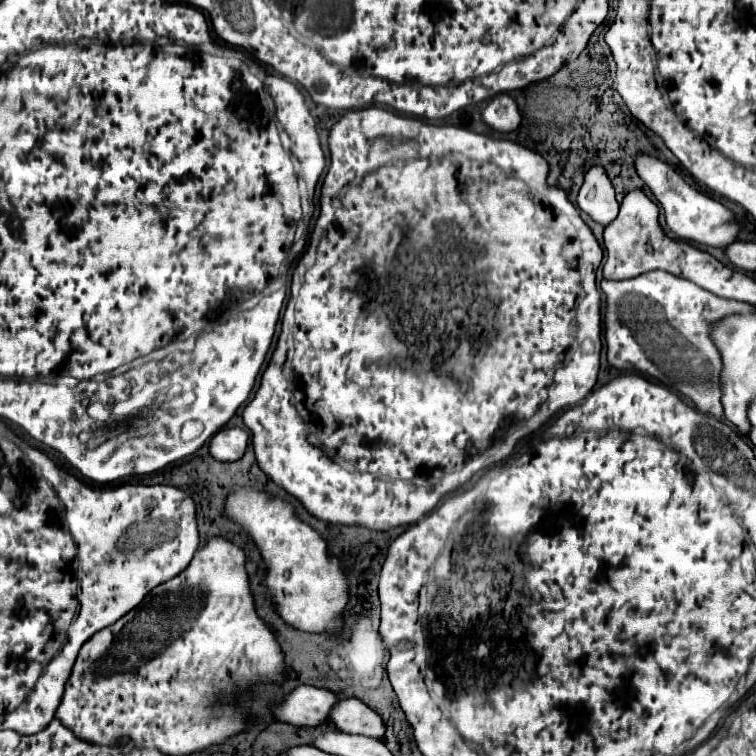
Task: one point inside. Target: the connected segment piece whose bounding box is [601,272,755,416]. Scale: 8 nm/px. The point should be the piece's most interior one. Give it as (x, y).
(657, 324)

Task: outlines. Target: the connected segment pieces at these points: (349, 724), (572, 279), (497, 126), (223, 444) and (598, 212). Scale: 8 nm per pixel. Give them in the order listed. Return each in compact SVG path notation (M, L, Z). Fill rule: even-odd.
M339 698L331 712L329 720L345 734L363 734L369 738L383 736L383 720L377 712L365 706L359 698Z
M369 106L369 107L368 107L368 108L363 108L363 110L349 110L349 112L347 112L347 114L345 114L345 116L343 116L343 118L341 118L341 120L339 120L339 122L337 122L337 124L335 124L335 126L333 126L333 128L331 128L331 132L329 132L329 150L331 150L331 166L329 166L329 172L327 172L327 176L325 176L325 182L323 182L323 188L321 188L321 216L319 216L319 220L317 220L317 224L315 224L315 232L313 232L313 238L311 238L311 240L313 240L313 242L311 242L311 244L315 244L315 240L319 240L319 238L321 238L321 236L323 236L323 234L325 234L325 238L323 238L323 240L321 240L321 244L319 244L319 252L317 252L317 262L315 262L315 264L313 264L313 266L311 266L311 264L299 264L299 266L297 266L297 268L295 268L295 272L293 272L293 282L291 282L291 300L295 300L295 298L297 298L297 296L299 296L299 300L297 300L297 304L295 304L295 322L293 322L293 304L289 304L289 306L287 306L287 310L285 310L285 320L283 320L283 330L281 330L281 336L279 336L279 340L277 340L277 348L275 348L275 352L273 352L273 358L271 358L271 364L269 364L269 368L267 368L267 372L263 372L263 376L261 376L261 390L257 390L257 392L255 392L255 398L253 398L253 400L251 400L251 402L249 402L249 404L247 404L247 406L245 406L245 410L243 410L243 422L245 422L245 426L247 426L247 428L249 428L249 430L251 430L251 434L253 434L253 450L255 450L255 456L257 456L257 462L259 462L259 466L261 466L261 470L263 470L263 472L265 472L265 474L267 474L267 476L271 476L271 478L273 478L273 482L275 482L275 484L279 484L279 486L281 486L281 488L285 488L285 490L287 490L287 492L289 492L289 494L291 494L291 496L295 496L295 498L297 498L297 500L299 500L299 502L303 502L303 506L305 506L305 508L307 508L307 510L309 510L309 512L311 512L311 514L313 514L313 516L315 516L315 518L319 518L319 520L325 520L325 522L333 522L333 524L359 524L359 526L367 526L367 528L373 528L373 530L389 530L389 528L395 528L395 526L401 526L401 524L413 524L413 522L417 522L417 520L419 520L419 518L421 518L421 516L425 516L425 514L427 514L427 512L431 512L431 510L433 510L433 508L435 508L435 506L437 506L437 502L439 502L439 500L441 500L441 496L443 496L443 494L447 494L447 492L451 492L451 490L455 490L455 488L457 488L457 486L461 486L461 484L463 484L463 482L465 482L465 466L467 466L467 464L469 464L469 462L471 462L471 460L473 460L473 458L475 458L475 456L479 456L479 454L485 454L485 460L481 460L481 462L485 462L485 464L481 464L481 466L489 466L489 464L491 464L491 462L497 462L497 460L501 460L501 458L507 458L507 456L509 456L509 454L511 454L511 452L513 452L513 448L515 448L515 440L517 440L517 438L523 438L523 436L525 436L525 434L529 434L529 432L531 432L531 430L537 430L537 428L539 428L539 426L541 426L541 424L545 424L545 422L547 422L547 418L549 418L549 416L551 416L551 414L553 414L553 412L555 412L555 410L559 410L559 408L565 408L565 406L575 406L575 404L577 404L577 402L581 402L581 400L583 400L583 398L585 398L585 396L587 396L587 394L589 394L589 392L591 392L591 388L593 388L593 386L595 386L595 382L597 382L597 372L599 372L599 350L601 350L601 348L602 348L602 345L601 345L601 340L599 340L599 334L601 334L601 325L602 325L602 310L601 310L601 293L600 293L600 292L599 292L599 290L598 290L598 288L597 288L597 286L596 286L596 272L595 272L595 270L597 270L597 266L599 266L599 262L601 262L601 258L603 258L603 250L601 250L601 246L599 246L599 242L597 242L597 240L595 240L595 236L593 236L593 232L591 232L591 230L589 230L589 226L587 226L587 224L585 224L585 222L583 222L583 220L581 220L581 216L579 216L579 210L577 210L577 208L575 208L575 206L573 206L573 204L571 204L571 202L569 202L569 200L567 200L567 194L565 194L565 192L563 192L563 190L557 190L557 188L551 188L551 186L547 186L547 182L545 182L545 178L547 178L547 172L549 172L549 166L547 166L547 162L545 162L545 160L543 160L543 158L541 158L541 156L539 156L539 154L537 154L537 152L531 152L531 150L527 150L527 148L523 148L523 146L517 146L517 144L515 144L515 142L513 142L513 141L510 141L510 140L508 140L508 139L506 139L506 138L494 138L494 137L492 137L492 136L489 136L489 135L487 135L487 134L482 134L482 133L476 133L476 132L474 132L474 131L473 131L473 130L470 130L470 129L466 129L466 128L465 128L465 127L464 127L464 126L457 126L457 125L452 125L452 124L448 124L448 123L444 123L444 124L432 124L432 123L429 123L429 122L427 122L427 121L425 121L425 120L423 120L423 119L422 119L422 120L421 120L421 119L420 119L420 118L417 118L417 117L412 117L412 116L403 116L403 115L401 115L401 114L397 114L397 113L395 113L395 112L394 112L394 111L392 111L392 110L389 110L389 109L386 109L386 108L383 108L383 107L380 107L380 106ZM357 176L359 176L359 184L351 184L351 186L349 186L349 190L347 190L347 192L345 192L345 194L343 194L343 196L341 196L341 206L339 206L339 204L337 204L337 202L339 202L339 200L337 200L337 196L339 196L339 194L341 194L341 190L343 190L343 188L345 188L345 186L347 186L347 184L349 184L349 182L353 182L353 180L355 180L355 178L357 178ZM291 328L293 328L293 344L295 344L295 356L293 356L293 360L291 360L291 366L289 366L289 370L287 370L287 366L285 366L285 362L287 362L287 340L289 340L289 334L291 334Z
M499 94L499 96L491 98L491 102L483 108L481 118L485 124L489 124L497 132L511 132L521 122L521 114L517 110L517 104L507 94Z
M225 426L211 438L209 452L211 456L215 456L215 460L235 462L245 454L247 440L249 440L247 430L237 426Z
M593 166L585 174L585 182L579 190L577 204L585 214L591 216L591 220L595 220L601 226L607 226L617 218L619 204L615 200L615 190L603 168Z

